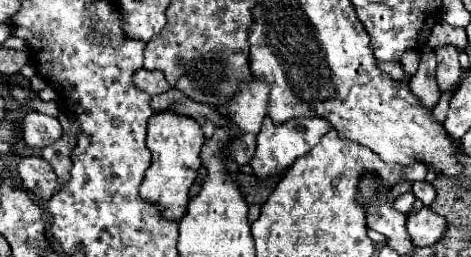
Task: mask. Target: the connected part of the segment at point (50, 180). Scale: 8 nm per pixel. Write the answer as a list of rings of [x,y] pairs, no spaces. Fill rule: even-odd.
[[[24,156],[18,162],[20,184],[30,192],[38,202],[48,202],[50,196],[58,190],[58,178],[54,168],[38,156]]]

